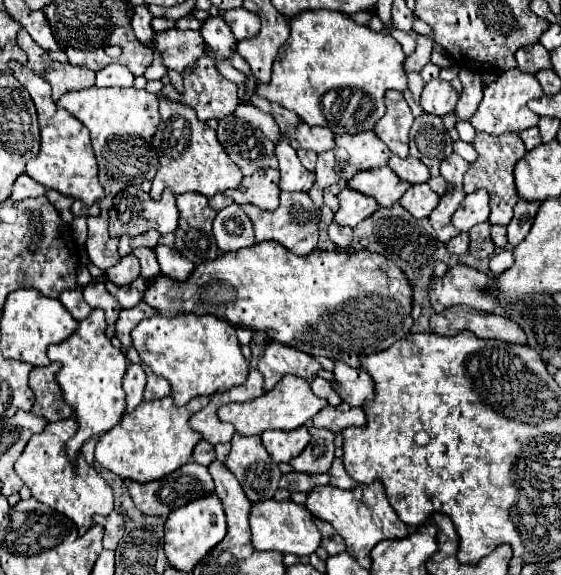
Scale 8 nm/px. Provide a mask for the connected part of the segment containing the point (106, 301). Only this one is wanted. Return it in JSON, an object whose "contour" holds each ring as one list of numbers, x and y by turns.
{"contour":[[89,283,81,289,85,301,93,307,93,309,103,309,105,311,105,319,107,323,115,323,115,317,121,311,121,305,115,301,115,297,105,289,103,283]]}

